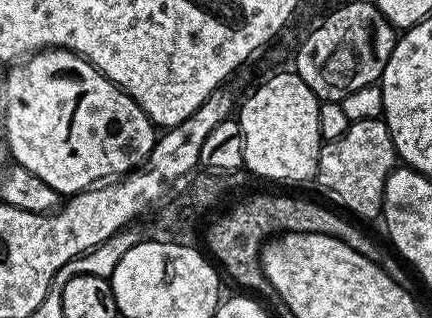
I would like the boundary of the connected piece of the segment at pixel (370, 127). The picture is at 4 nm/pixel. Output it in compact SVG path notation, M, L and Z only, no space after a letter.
M384 119L355 120L350 123L349 129L342 137L322 143L315 185L317 184L318 190L326 196L322 197L330 205L344 210L350 217L356 218L358 221L373 220L376 216L378 219L382 215L381 207L383 206L387 178L393 173L394 168L398 167L398 164L395 142L391 142L391 130L387 130Z

